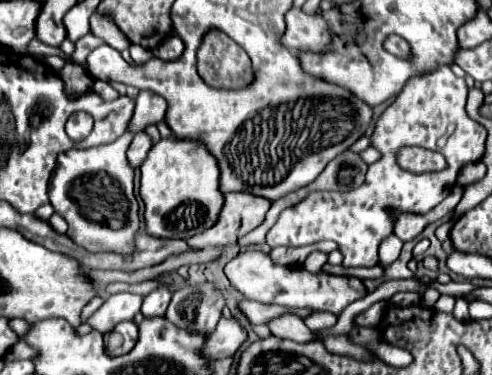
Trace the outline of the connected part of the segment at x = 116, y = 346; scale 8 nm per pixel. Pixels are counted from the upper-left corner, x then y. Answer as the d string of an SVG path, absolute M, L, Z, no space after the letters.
M121 322L105 336L105 352L109 356L123 356L137 344L137 324L135 322Z

